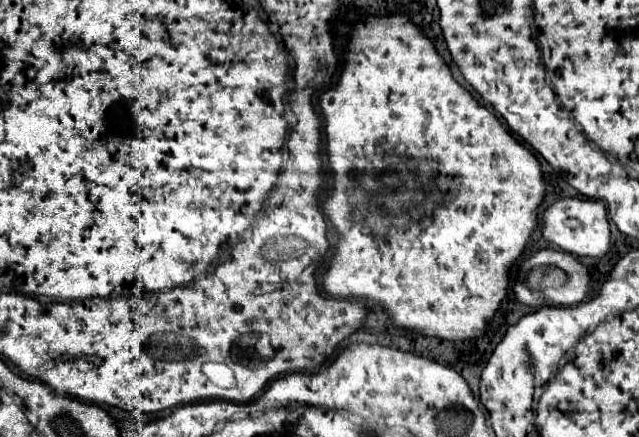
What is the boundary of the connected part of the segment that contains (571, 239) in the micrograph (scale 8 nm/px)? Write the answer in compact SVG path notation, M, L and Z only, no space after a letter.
M580 198L558 200L544 212L542 236L574 256L600 258L610 250L610 224L608 224L606 208L600 200L580 200Z

